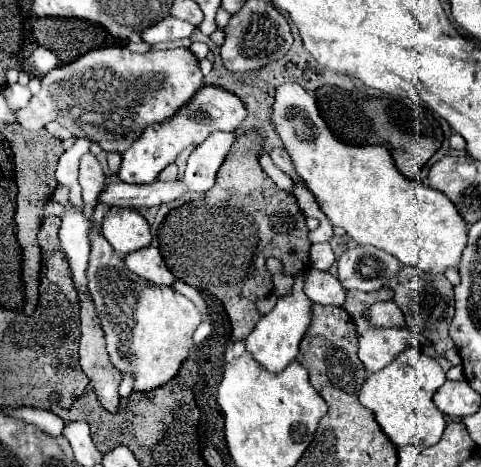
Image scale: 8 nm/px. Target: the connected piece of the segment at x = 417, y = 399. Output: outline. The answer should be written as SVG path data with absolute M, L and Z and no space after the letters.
M410 346L396 356L392 364L382 368L382 372L370 374L362 384L358 400L366 406L386 436L394 442L394 446L404 444L420 444L434 446L446 428L444 414L434 406L434 392L446 382L446 374L440 364L426 356L420 348Z

